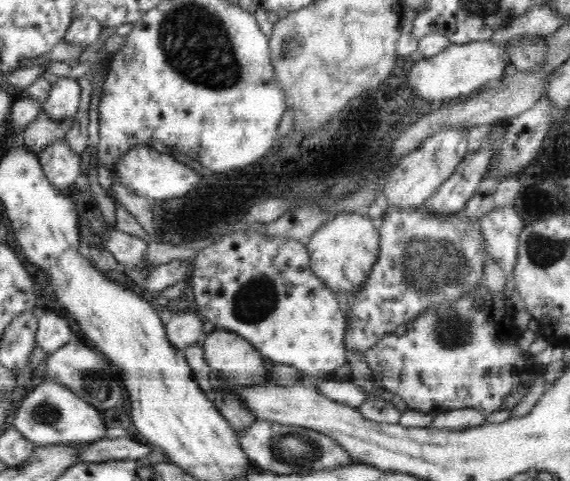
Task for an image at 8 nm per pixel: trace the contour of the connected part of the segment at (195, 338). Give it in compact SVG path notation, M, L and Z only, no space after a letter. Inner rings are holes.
M184 310L174 313L165 323L165 329L171 346L185 351L189 345L200 344L209 327L199 311Z

